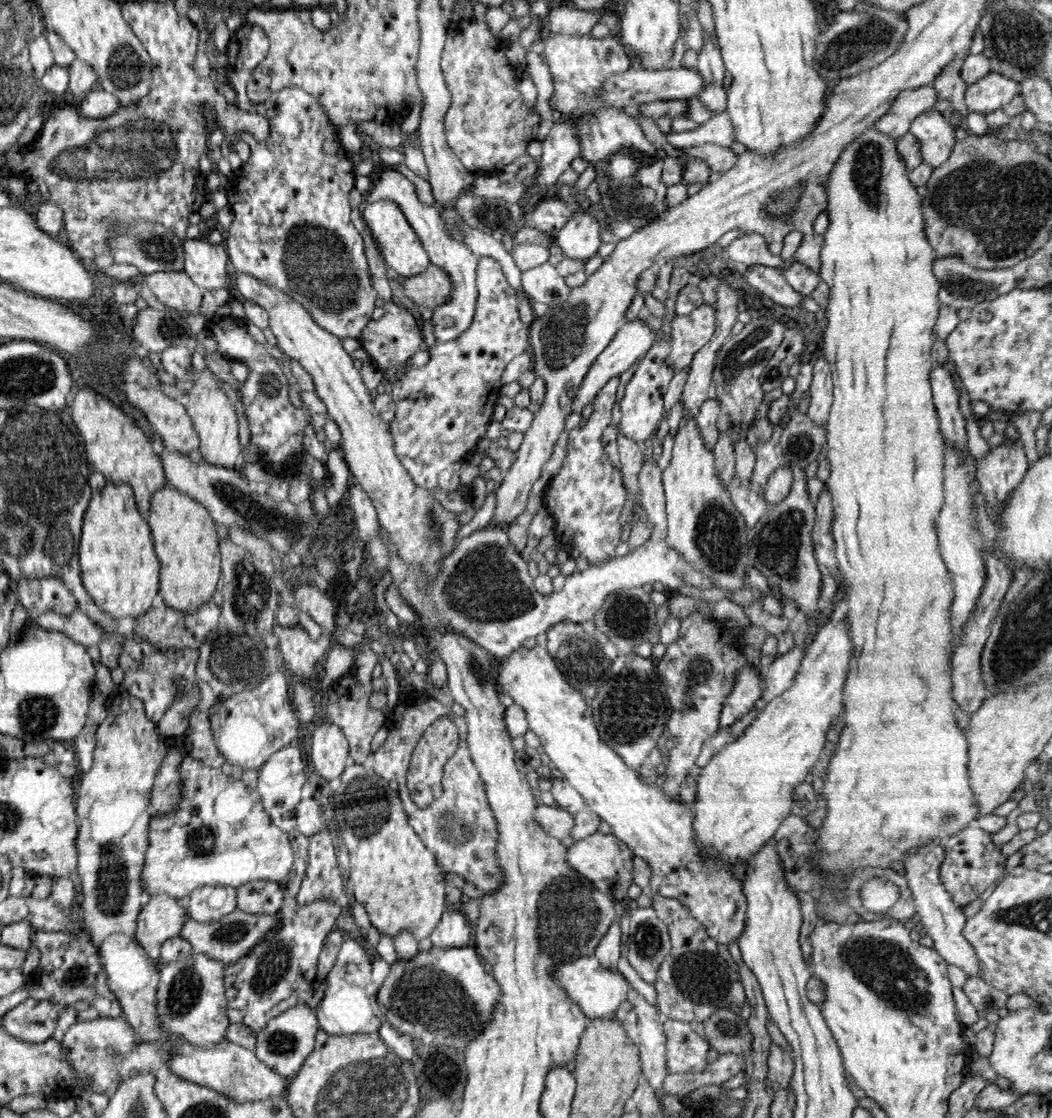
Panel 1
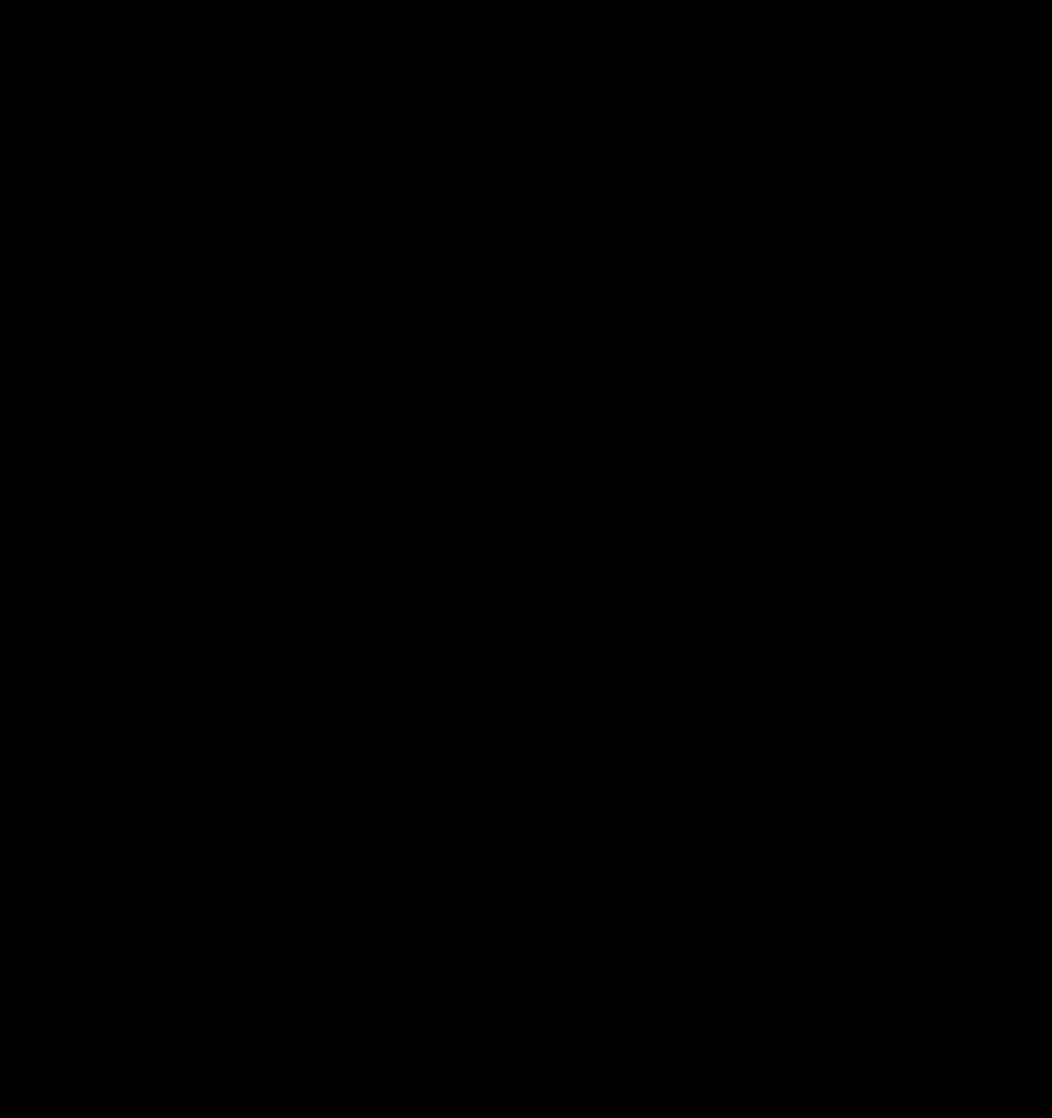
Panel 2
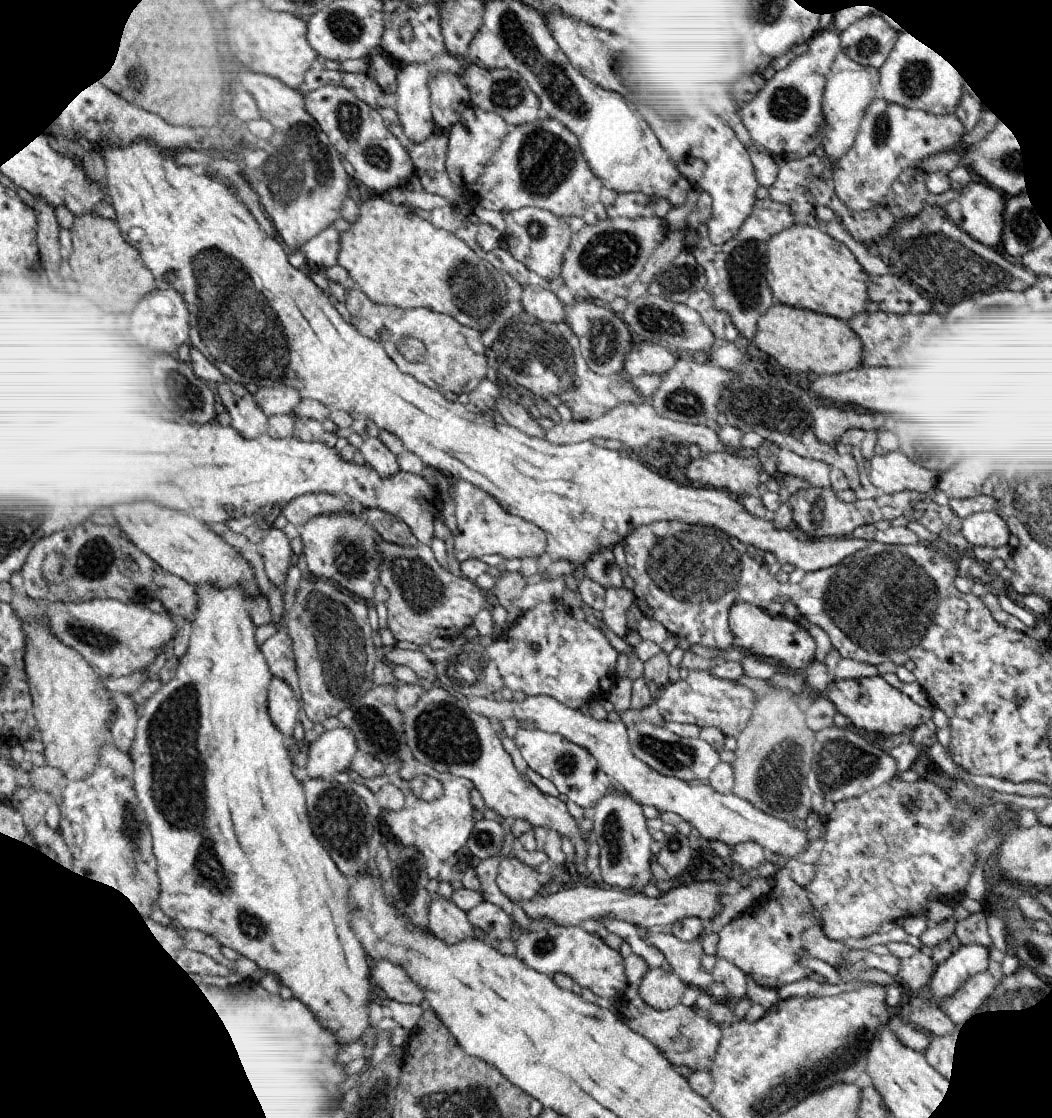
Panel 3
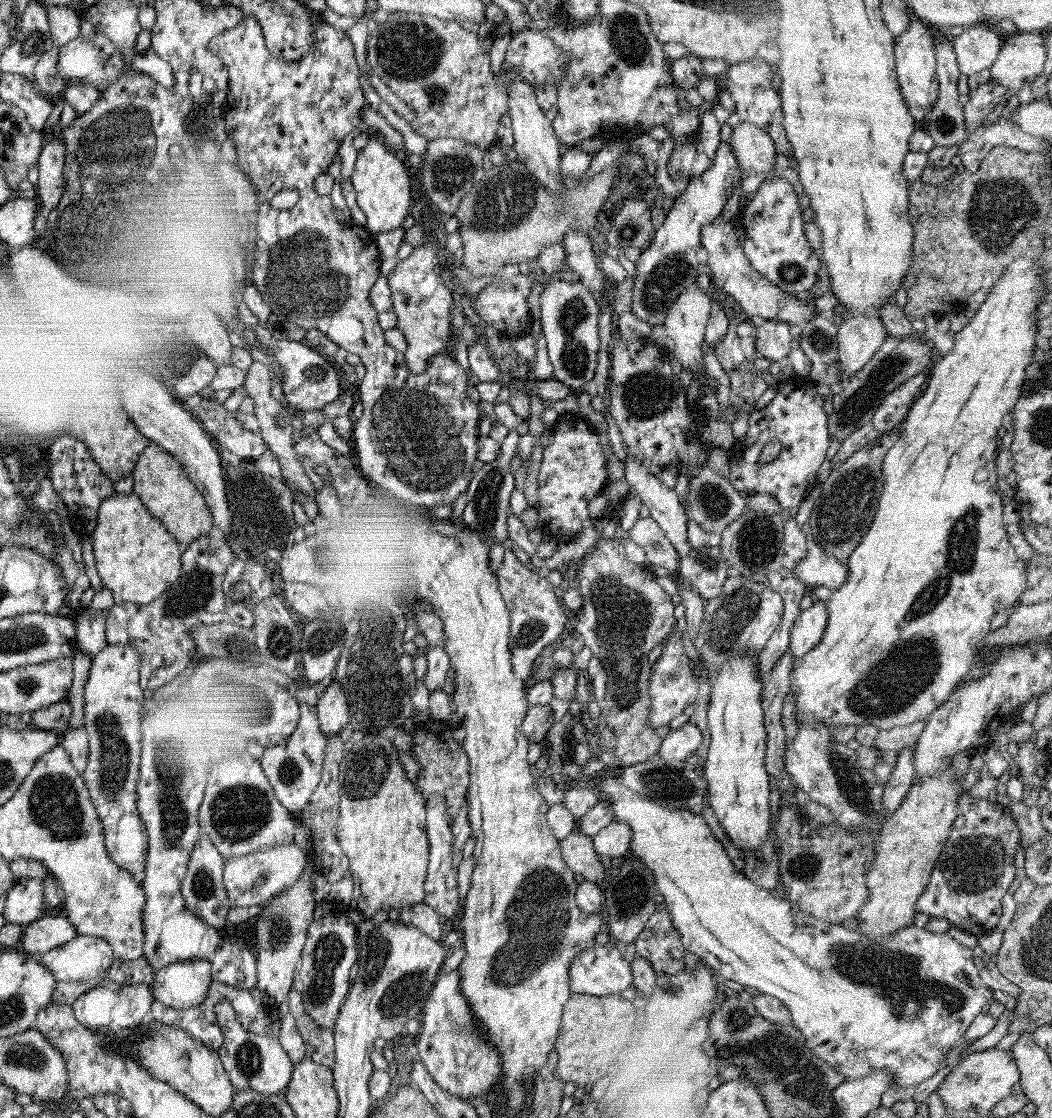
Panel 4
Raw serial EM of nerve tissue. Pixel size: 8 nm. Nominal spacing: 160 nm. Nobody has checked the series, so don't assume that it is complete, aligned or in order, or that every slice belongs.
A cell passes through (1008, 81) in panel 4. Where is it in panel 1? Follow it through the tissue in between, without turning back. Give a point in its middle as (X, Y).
(990, 93)

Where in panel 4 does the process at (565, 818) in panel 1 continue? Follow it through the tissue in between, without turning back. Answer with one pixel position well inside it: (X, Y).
(578, 849)

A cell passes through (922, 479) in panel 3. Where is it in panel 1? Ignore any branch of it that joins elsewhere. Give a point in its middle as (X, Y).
(208, 407)

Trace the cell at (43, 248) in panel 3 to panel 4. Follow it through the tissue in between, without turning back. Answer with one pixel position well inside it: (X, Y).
(682, 999)

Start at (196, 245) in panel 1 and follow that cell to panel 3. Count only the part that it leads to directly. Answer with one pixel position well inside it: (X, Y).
(986, 530)

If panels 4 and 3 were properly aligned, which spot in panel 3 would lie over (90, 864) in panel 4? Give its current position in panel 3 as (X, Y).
(609, 20)

